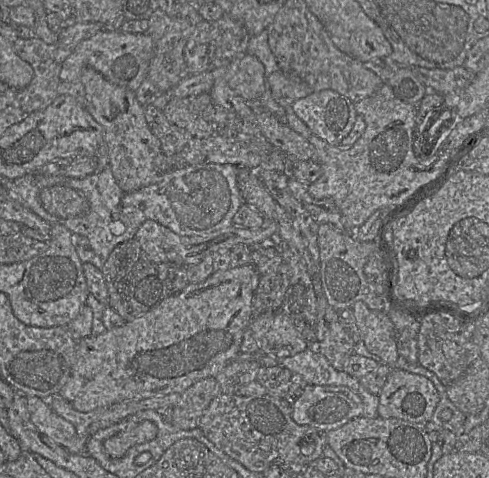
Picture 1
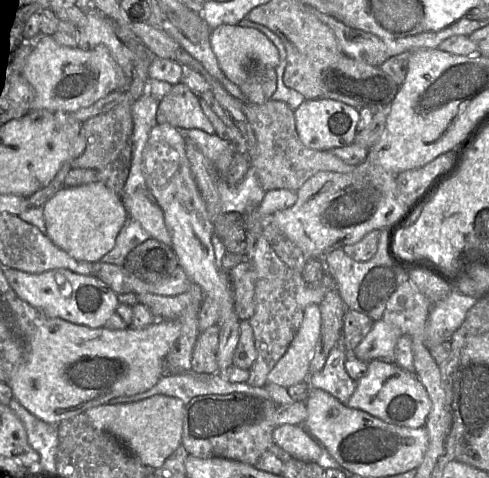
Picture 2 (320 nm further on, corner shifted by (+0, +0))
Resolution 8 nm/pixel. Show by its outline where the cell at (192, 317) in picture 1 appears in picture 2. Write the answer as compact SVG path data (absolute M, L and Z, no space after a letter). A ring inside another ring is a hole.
M46 318L33 331L27 352L13 371L8 385L14 399L38 419L49 423L73 418L85 411L108 404L117 397L133 396L152 388L164 375L167 354L181 332L178 320L156 320L151 325L135 329L91 328L74 324L61 318Z

